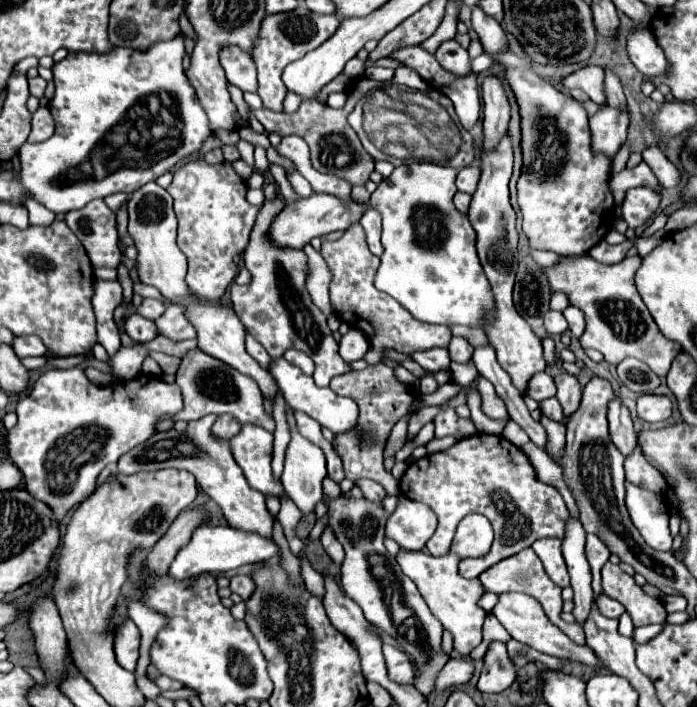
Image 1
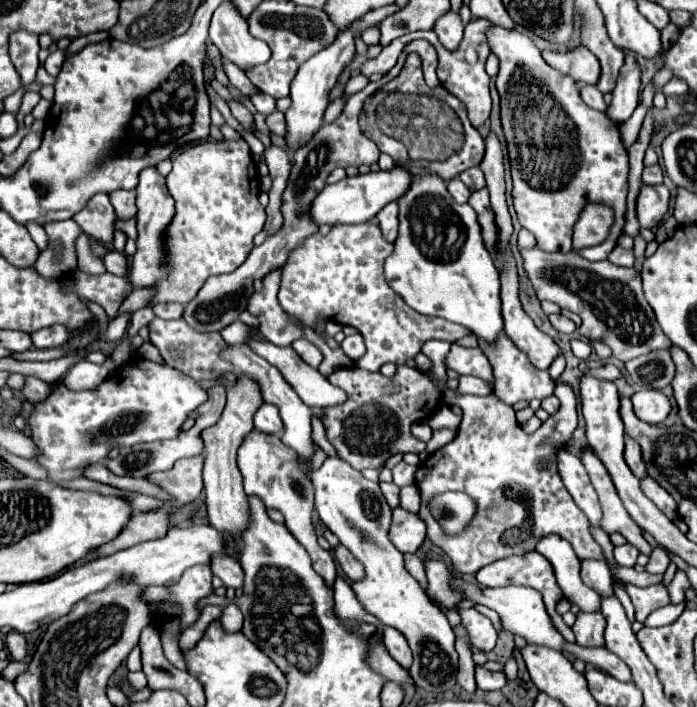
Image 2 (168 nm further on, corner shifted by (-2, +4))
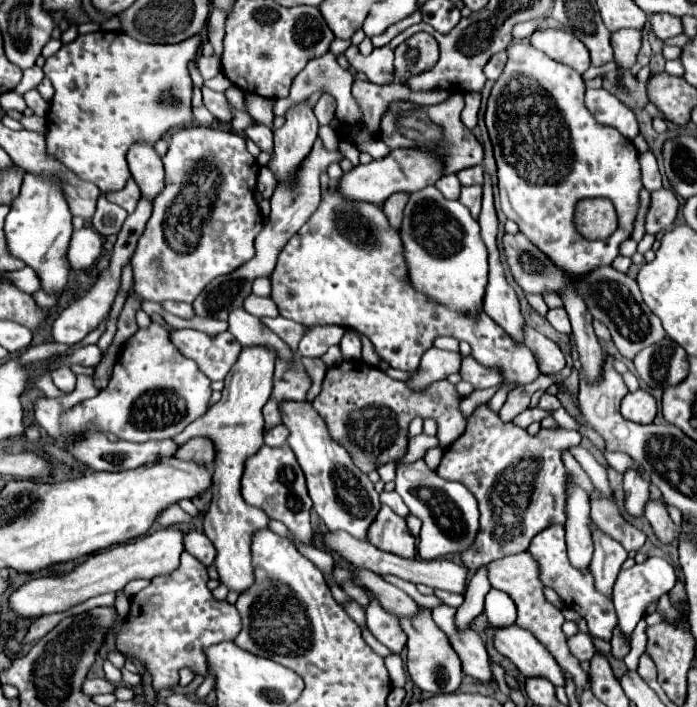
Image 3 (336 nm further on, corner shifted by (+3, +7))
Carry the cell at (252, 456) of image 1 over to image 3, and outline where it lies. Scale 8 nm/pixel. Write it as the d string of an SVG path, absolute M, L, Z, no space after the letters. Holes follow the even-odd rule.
M263 444L253 456L245 460L245 472L241 478L241 494L247 504L261 508L269 518L281 520L295 540L307 546L313 546L313 530L309 524L311 498L307 494L303 470L293 450L287 444L279 448L271 448Z

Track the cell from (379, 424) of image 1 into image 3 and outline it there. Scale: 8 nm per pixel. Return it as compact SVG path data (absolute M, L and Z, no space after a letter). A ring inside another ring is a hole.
M345 360L327 368L321 392L312 406L325 420L331 438L351 454L353 464L365 474L385 462L397 462L407 452L407 426L417 416L437 420L436 436L441 448L452 444L465 430L465 416L459 412L459 394L449 380L433 382L415 392L409 384L389 378L363 360Z

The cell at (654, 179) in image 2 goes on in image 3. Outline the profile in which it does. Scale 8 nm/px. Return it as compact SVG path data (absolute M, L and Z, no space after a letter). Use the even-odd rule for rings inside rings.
M653 152L639 154L639 164L641 164L641 182L643 182L643 186L649 192L659 190L661 188L661 174L659 174L657 160L655 160Z

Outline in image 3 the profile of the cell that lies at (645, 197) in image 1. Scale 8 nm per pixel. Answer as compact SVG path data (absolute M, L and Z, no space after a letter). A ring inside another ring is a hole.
M661 188L651 192L651 204L645 216L645 232L657 234L665 230L669 224L673 224L677 216L677 208L679 208L679 202L671 190Z

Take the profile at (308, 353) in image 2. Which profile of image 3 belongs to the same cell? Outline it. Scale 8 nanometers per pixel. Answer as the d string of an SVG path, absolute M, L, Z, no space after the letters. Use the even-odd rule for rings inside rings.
M313 326L305 332L303 340L299 342L299 354L309 358L321 358L329 346L339 344L345 334L341 326Z

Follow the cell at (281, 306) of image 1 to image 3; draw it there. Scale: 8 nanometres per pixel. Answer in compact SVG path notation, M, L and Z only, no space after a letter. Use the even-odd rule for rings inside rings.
M255 124L251 128L245 130L245 134L263 150L263 152L273 152L273 130L263 126L263 124Z

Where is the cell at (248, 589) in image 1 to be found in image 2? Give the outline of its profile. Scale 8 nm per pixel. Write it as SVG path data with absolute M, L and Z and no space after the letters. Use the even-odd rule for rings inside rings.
M218 553L218 557L214 557L214 561L210 561L210 569L216 577L222 579L222 583L226 587L242 587L242 579L244 579L244 571L240 567L240 563L224 553Z

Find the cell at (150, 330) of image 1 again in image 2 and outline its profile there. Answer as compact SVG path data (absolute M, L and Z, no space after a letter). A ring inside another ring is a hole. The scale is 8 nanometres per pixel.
M154 319L150 325L150 341L158 347L162 359L184 371L186 375L194 377L196 381L218 381L224 373L232 373L234 367L230 365L230 361L224 361L220 357L222 349L226 349L226 341L222 339L220 333L198 333L196 329L190 329L190 325L186 325L184 319L178 321L164 321L164 319Z

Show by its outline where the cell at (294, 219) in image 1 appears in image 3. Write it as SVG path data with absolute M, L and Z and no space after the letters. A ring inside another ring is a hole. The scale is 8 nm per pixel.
M393 150L389 156L381 160L373 160L371 164L355 166L345 172L331 188L337 190L345 200L369 202L381 206L391 194L397 192L417 192L429 184L435 184L441 178L441 162L433 158L433 154L425 154L423 150Z

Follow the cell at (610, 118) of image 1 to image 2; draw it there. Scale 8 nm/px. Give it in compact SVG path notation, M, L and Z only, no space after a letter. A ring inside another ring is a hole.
M626 53L624 65L618 75L618 83L612 91L612 103L608 107L608 117L614 123L626 121L640 101L640 67L632 53Z

